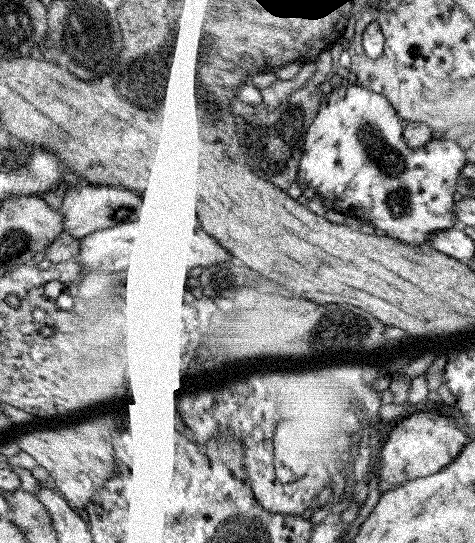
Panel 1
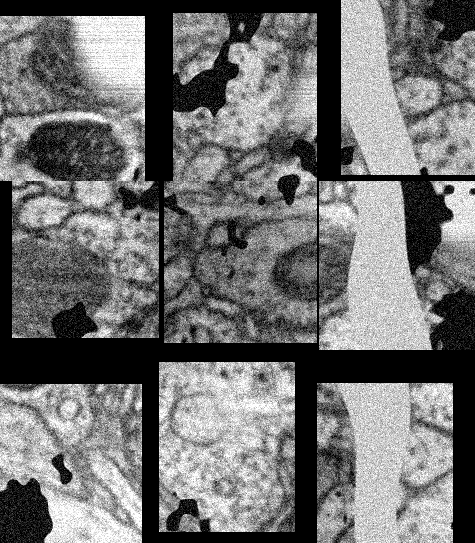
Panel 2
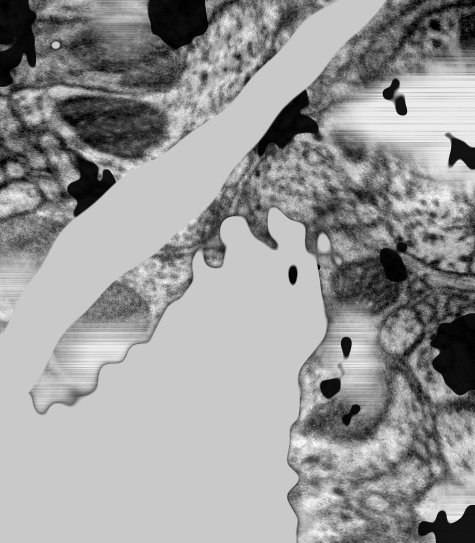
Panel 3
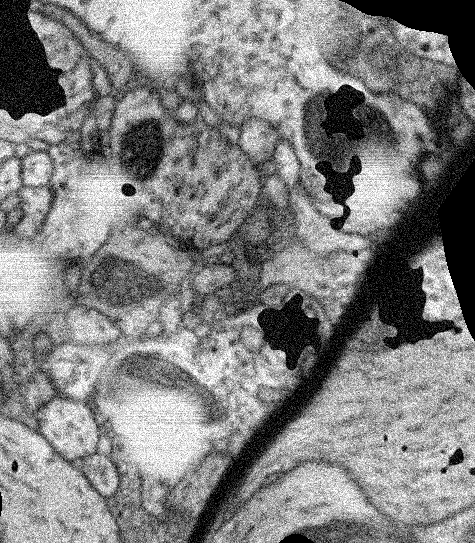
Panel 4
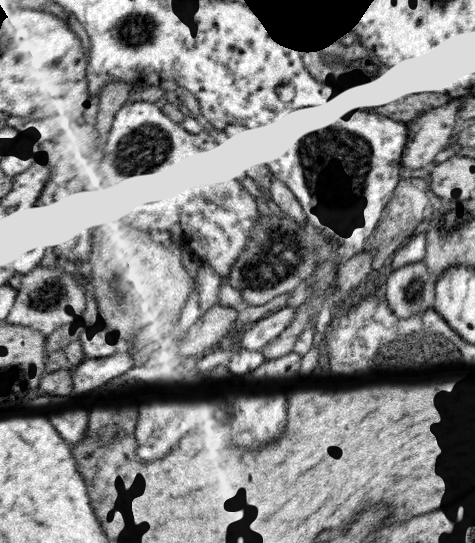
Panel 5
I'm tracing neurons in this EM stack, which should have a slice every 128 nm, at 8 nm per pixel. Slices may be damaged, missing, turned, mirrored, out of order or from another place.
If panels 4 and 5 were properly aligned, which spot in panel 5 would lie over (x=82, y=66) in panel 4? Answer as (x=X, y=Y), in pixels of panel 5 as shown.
(x=77, y=70)

